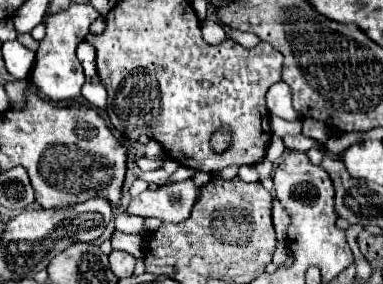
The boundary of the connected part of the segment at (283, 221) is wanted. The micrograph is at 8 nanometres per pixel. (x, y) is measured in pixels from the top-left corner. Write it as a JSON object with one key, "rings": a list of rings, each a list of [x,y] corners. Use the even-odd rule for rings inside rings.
{"rings":[[[277,200],[273,202],[273,224],[275,224],[275,232],[277,232],[277,240],[284,242],[287,239],[287,229],[291,219],[287,210],[281,208],[281,204],[277,204]]]}

